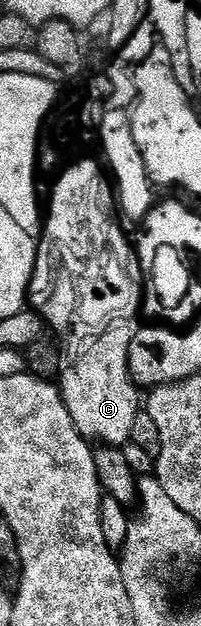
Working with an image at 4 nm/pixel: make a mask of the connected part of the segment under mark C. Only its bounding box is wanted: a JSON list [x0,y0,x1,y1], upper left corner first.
[60,323,143,447]

